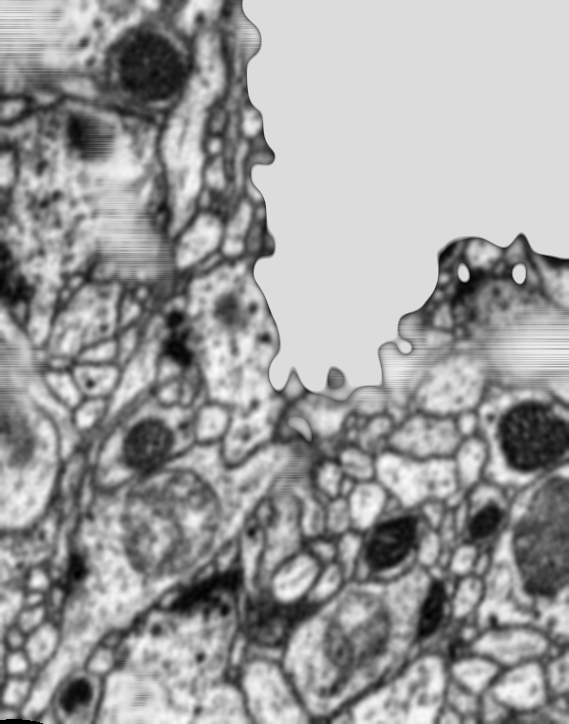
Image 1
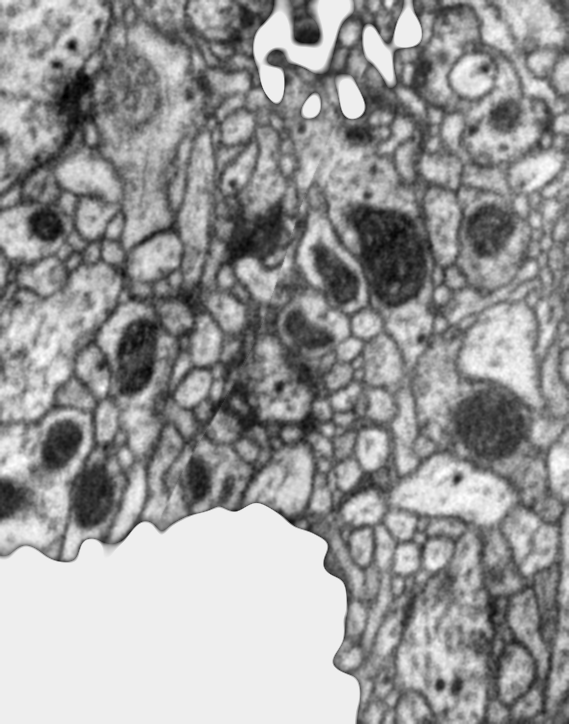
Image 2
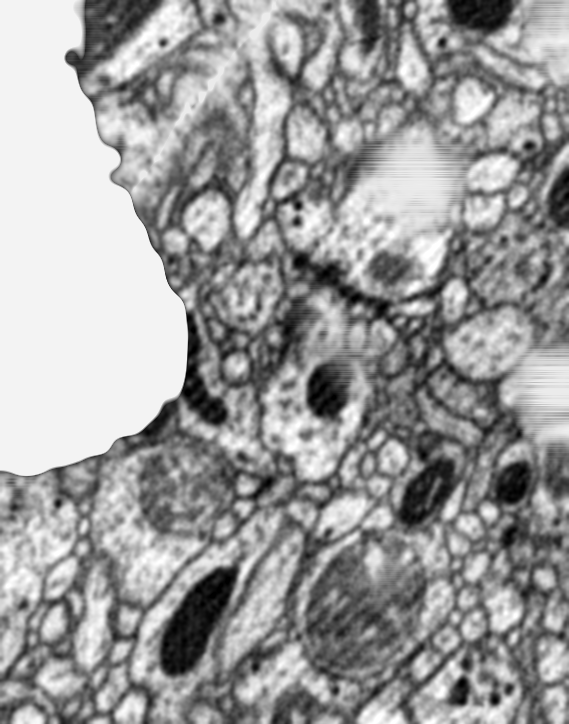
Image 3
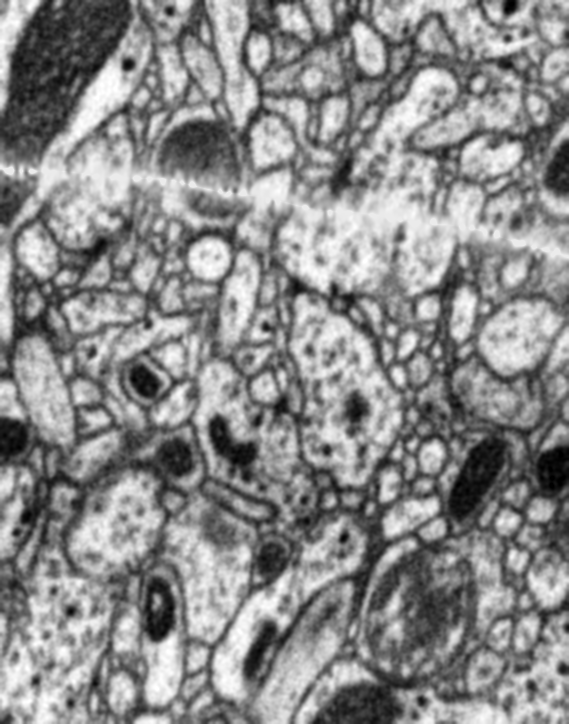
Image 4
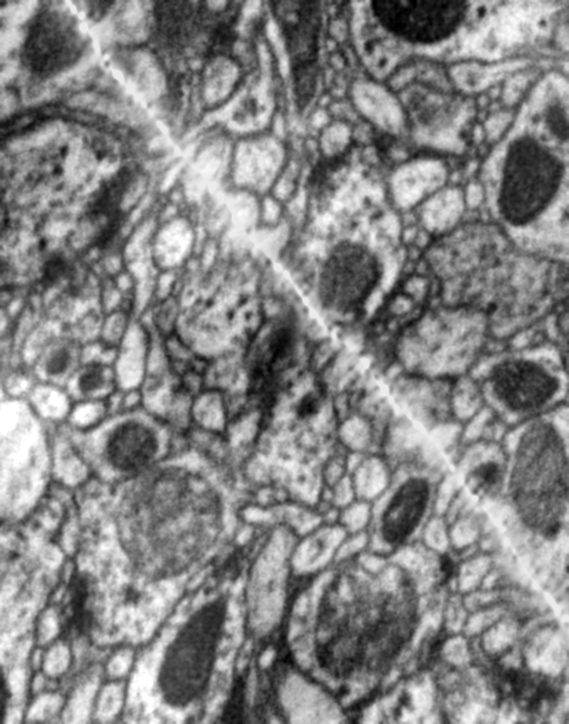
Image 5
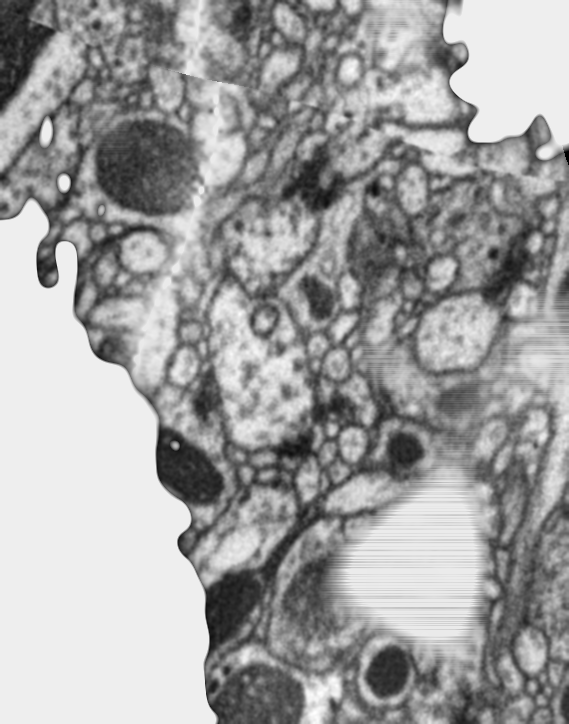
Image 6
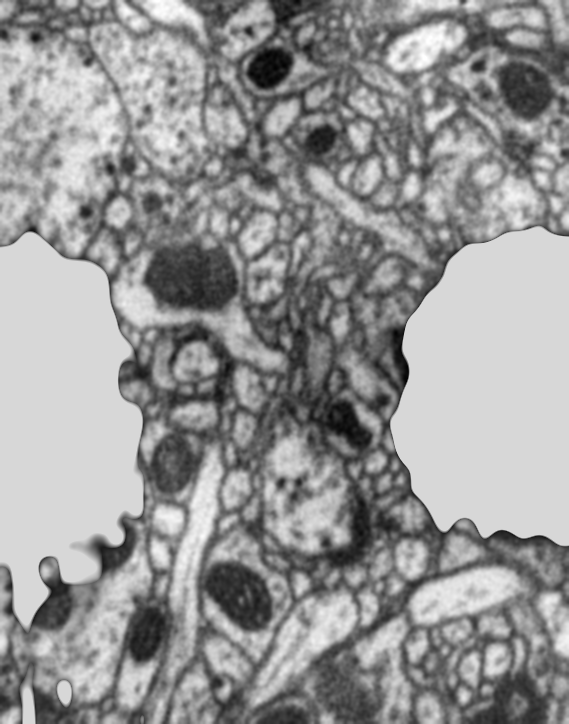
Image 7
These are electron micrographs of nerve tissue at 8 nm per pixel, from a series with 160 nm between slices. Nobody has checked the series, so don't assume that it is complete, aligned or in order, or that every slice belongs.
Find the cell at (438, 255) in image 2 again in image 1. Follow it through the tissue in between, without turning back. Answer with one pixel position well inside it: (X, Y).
(483, 251)

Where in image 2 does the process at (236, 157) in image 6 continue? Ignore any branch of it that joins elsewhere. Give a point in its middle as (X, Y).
(238, 173)

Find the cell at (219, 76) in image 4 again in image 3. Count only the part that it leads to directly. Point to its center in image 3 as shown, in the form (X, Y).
(212, 7)

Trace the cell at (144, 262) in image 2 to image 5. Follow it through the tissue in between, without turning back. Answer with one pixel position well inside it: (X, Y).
(172, 247)

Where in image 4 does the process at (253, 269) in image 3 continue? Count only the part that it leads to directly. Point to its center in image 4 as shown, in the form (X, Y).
(262, 332)

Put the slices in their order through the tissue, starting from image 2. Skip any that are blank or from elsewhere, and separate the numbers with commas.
2, 7, 6, 4, 3, 5, 1

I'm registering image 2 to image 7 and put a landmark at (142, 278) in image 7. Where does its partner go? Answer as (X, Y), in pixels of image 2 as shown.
(118, 166)

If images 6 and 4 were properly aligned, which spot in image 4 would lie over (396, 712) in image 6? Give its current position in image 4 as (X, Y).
(494, 717)

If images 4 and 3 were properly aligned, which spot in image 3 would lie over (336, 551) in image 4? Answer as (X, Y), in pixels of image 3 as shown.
(288, 530)

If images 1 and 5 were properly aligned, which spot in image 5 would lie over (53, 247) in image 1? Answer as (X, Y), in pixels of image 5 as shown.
(29, 256)

